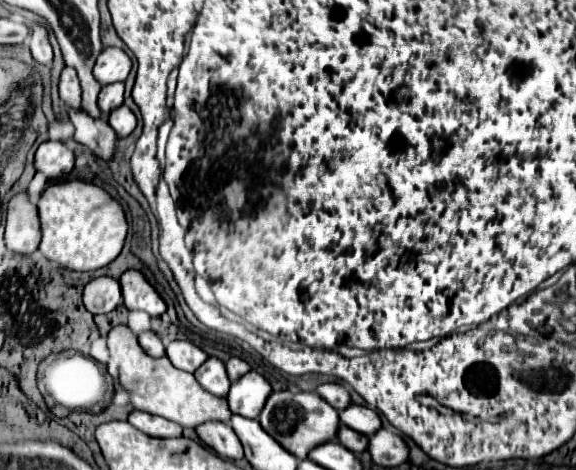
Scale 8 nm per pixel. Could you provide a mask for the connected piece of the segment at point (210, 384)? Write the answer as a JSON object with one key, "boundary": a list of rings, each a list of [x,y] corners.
{"boundary":[[[209,357],[197,371],[195,371],[195,379],[197,383],[209,391],[215,397],[225,397],[229,391],[229,377],[225,373],[225,365],[223,361]]]}

